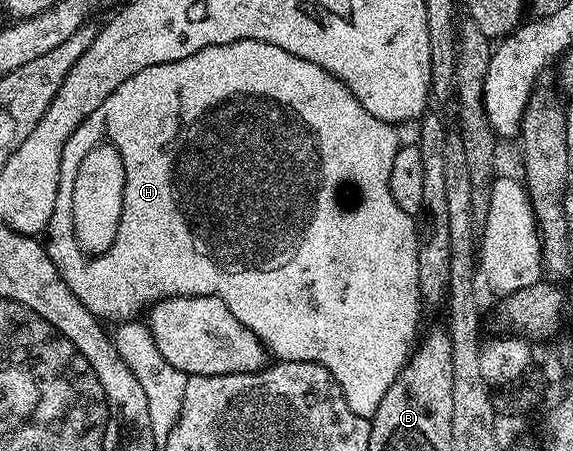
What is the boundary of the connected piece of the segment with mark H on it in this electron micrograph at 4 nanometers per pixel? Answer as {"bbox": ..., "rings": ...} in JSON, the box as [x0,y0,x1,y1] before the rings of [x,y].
{"bbox":[45,40,421,420],"rings":[[[237,40],[233,44],[209,46],[193,52],[191,56],[185,56],[185,60],[177,60],[169,64],[157,64],[156,66],[145,68],[141,72],[137,72],[133,77],[125,79],[121,84],[121,88],[117,88],[114,95],[107,99],[107,103],[109,104],[107,110],[107,130],[111,130],[111,134],[115,134],[115,148],[120,153],[121,160],[124,162],[124,204],[121,208],[119,227],[115,232],[114,241],[110,244],[115,249],[115,264],[111,262],[111,258],[105,257],[105,264],[95,266],[95,257],[93,256],[93,264],[91,266],[83,266],[84,251],[78,248],[78,244],[74,238],[74,222],[71,219],[71,191],[74,188],[75,170],[78,168],[82,158],[90,152],[89,142],[85,142],[85,140],[90,140],[94,146],[113,146],[113,136],[103,134],[103,132],[99,134],[99,126],[84,126],[81,123],[81,127],[83,127],[81,132],[85,132],[85,134],[79,134],[73,142],[67,142],[65,144],[63,155],[61,156],[61,180],[59,181],[57,208],[53,212],[53,216],[49,220],[45,231],[47,251],[55,261],[57,272],[63,277],[65,284],[73,292],[73,296],[83,298],[85,294],[83,290],[99,290],[99,292],[105,292],[108,286],[121,283],[117,278],[117,272],[115,270],[123,270],[123,266],[135,266],[135,270],[127,270],[127,274],[135,274],[135,278],[143,278],[143,274],[147,274],[147,278],[155,278],[155,286],[159,286],[159,290],[192,290],[193,296],[217,296],[227,305],[229,312],[233,312],[233,316],[237,320],[241,320],[241,324],[245,324],[245,328],[249,328],[258,336],[260,342],[263,343],[264,347],[276,359],[290,360],[292,362],[320,362],[334,376],[335,383],[341,388],[341,392],[345,396],[349,408],[353,408],[353,412],[357,416],[369,420],[375,415],[381,396],[385,396],[387,388],[394,384],[395,379],[399,376],[399,371],[403,369],[409,357],[407,345],[410,344],[411,337],[415,334],[415,324],[419,320],[419,302],[421,303],[419,281],[417,280],[417,268],[419,267],[417,264],[417,248],[419,247],[419,238],[415,234],[415,218],[410,214],[406,214],[404,210],[396,210],[393,192],[389,192],[389,168],[393,168],[393,156],[397,156],[401,145],[399,134],[395,131],[398,129],[392,123],[377,120],[372,114],[365,112],[365,108],[361,108],[359,101],[351,95],[347,85],[340,78],[334,78],[332,74],[325,72],[325,68],[321,68],[312,62],[301,60],[301,56],[293,56],[291,52],[285,52],[285,48],[277,48],[273,44],[258,42],[257,40]]]}

